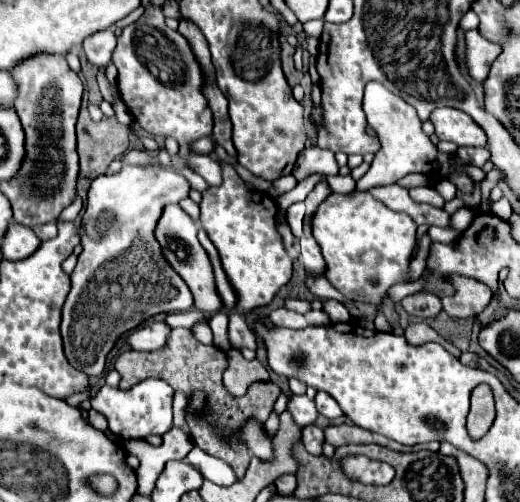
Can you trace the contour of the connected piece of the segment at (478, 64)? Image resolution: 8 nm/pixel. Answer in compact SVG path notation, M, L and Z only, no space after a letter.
M476 29L466 33L466 67L474 81L484 81L490 63L500 55L502 47L486 41Z

